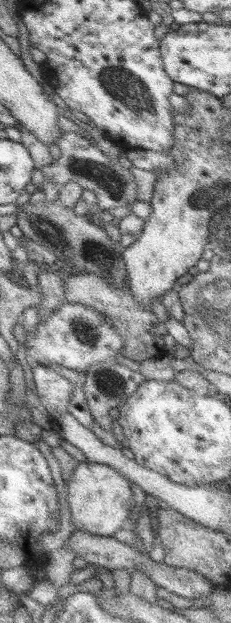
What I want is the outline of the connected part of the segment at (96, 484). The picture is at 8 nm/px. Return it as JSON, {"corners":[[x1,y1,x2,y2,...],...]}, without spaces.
{"corners":[[78,462,65,481,66,505,74,529,97,535,113,537,114,532,127,524,127,515,133,505,130,485,115,469,92,462]]}

